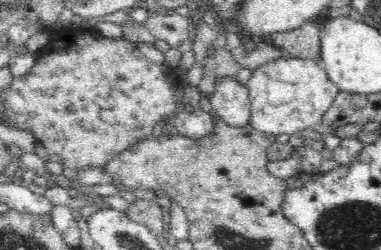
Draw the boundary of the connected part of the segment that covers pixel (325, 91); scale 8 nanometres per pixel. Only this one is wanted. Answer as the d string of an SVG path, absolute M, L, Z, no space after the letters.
M291 56L259 66L253 71L246 89L251 104L250 125L260 132L275 136L290 136L312 128L314 124L321 124L341 92L329 80L327 71L319 61Z

